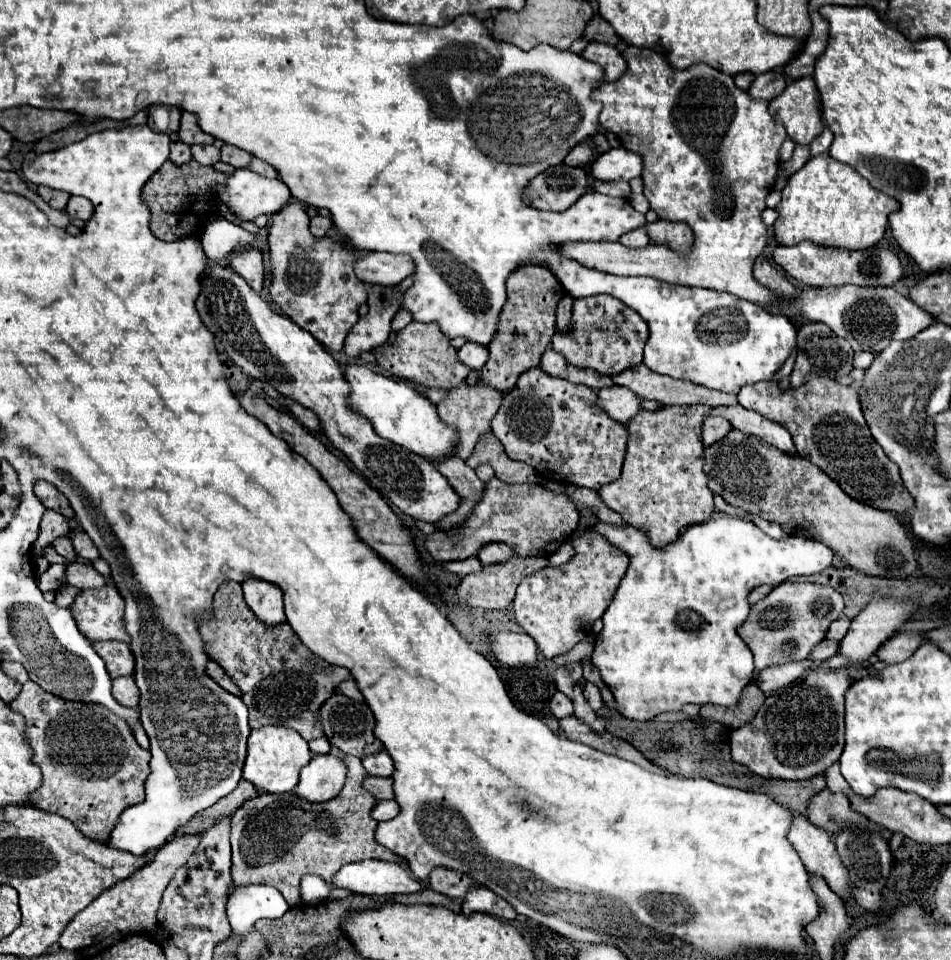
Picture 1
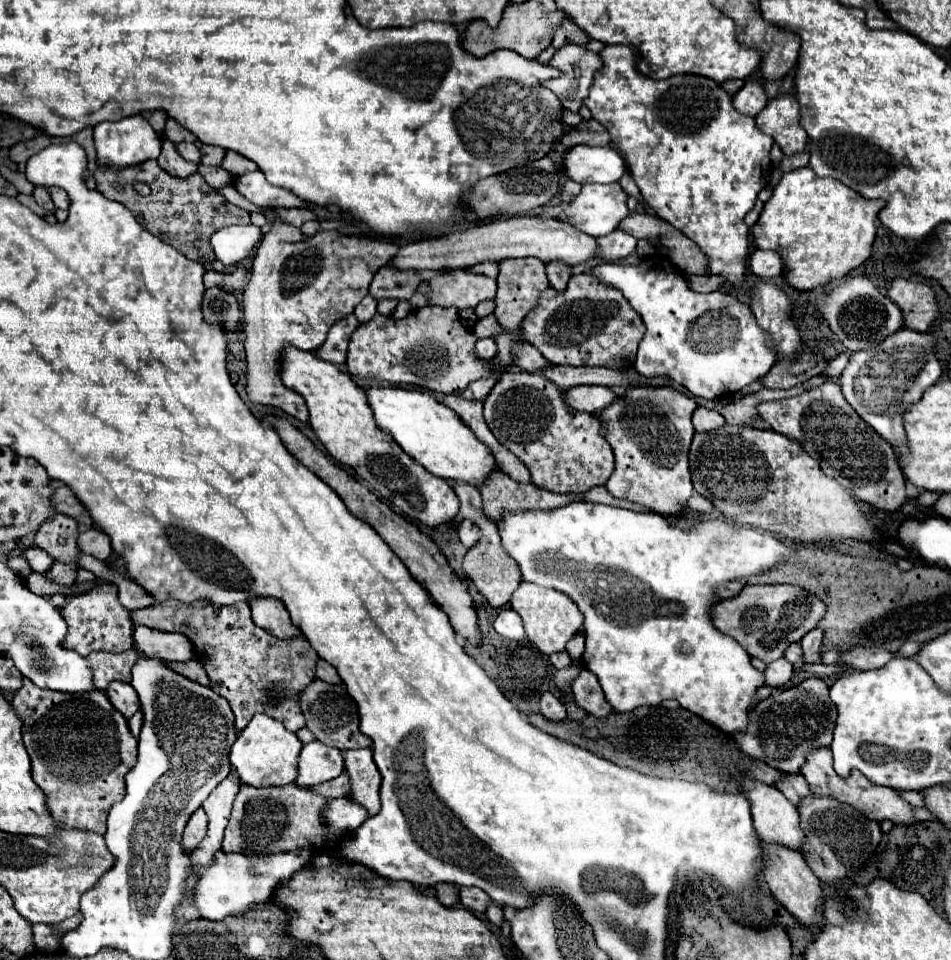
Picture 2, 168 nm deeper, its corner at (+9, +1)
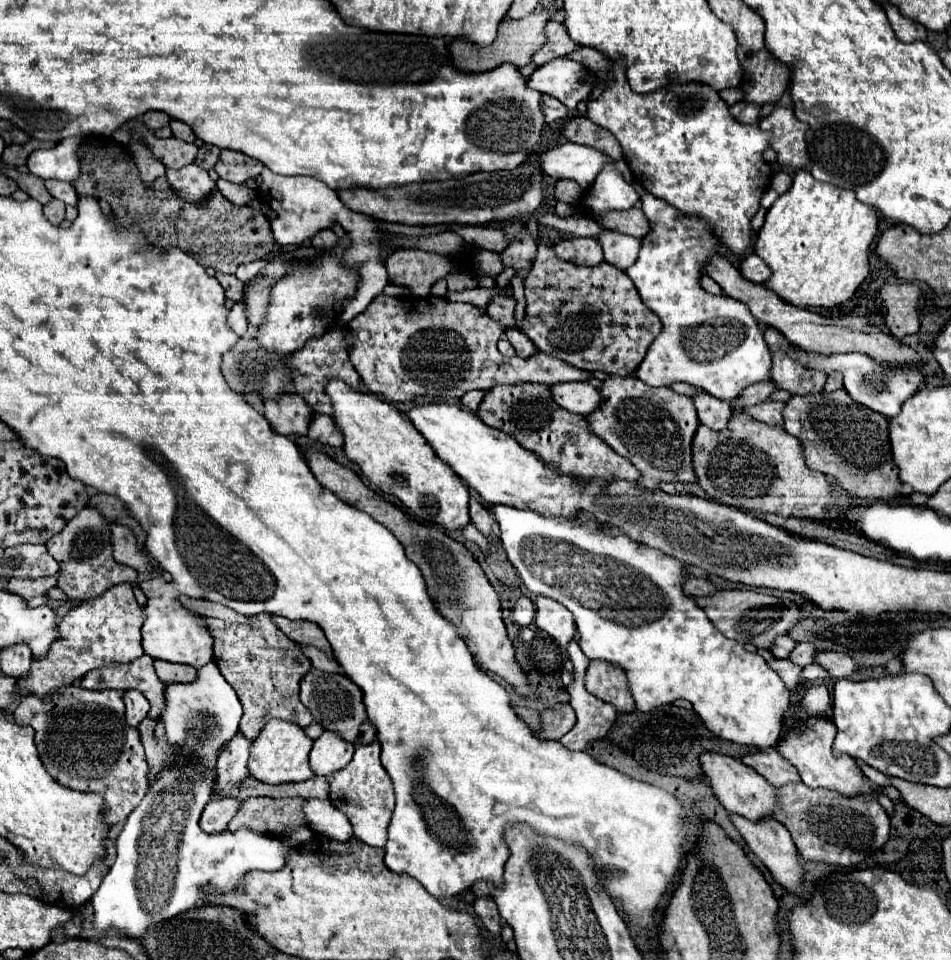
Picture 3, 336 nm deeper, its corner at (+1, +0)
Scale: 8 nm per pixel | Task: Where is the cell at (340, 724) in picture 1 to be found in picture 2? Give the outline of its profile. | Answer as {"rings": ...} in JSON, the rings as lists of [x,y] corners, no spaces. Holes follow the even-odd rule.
{"rings":[[[316,679],[312,685],[308,685],[302,693],[300,693],[300,703],[302,703],[302,711],[306,717],[306,727],[314,733],[314,737],[326,745],[332,745],[340,751],[348,751],[348,749],[360,749],[360,747],[370,747],[372,741],[370,737],[362,735],[358,729],[358,707],[354,703],[354,699],[348,695],[346,687],[340,685],[332,685],[326,681]]]}

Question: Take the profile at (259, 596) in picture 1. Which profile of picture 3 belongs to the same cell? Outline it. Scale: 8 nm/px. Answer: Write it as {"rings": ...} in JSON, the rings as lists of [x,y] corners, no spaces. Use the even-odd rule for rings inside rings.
{"rings":[[[272,616],[272,622],[290,640],[294,640],[296,644],[316,646],[316,648],[324,650],[328,656],[332,656],[332,650],[330,650],[328,640],[326,640],[326,646],[324,646],[324,632],[314,622],[308,622],[308,620],[288,620],[288,618],[282,618],[282,616]]]}

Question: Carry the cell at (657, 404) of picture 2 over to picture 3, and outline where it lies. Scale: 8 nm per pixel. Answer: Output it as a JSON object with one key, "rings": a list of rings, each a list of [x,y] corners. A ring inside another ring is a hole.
{"rings":[[[608,376],[600,392],[604,396],[604,402],[586,416],[590,422],[590,430],[642,472],[642,476],[638,478],[638,486],[654,492],[658,490],[660,482],[696,482],[696,474],[692,470],[692,456],[668,456],[668,440],[674,440],[674,448],[678,450],[688,450],[692,446],[692,438],[700,425],[693,398],[676,394],[672,388],[646,386],[636,376]]]}

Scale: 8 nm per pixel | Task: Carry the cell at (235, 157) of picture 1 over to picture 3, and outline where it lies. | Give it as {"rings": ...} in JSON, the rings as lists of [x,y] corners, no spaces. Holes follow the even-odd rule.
{"rings":[[[204,144],[204,146],[198,150],[196,164],[202,166],[204,170],[210,170],[210,168],[216,166],[216,162],[218,162],[218,154],[220,154],[220,150],[218,150],[216,146],[212,146],[212,144]]]}

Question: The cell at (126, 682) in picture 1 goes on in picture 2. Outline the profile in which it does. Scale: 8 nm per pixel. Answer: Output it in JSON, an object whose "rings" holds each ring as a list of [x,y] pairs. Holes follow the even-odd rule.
{"rings":[[[112,681],[110,687],[106,689],[106,695],[110,697],[112,705],[126,717],[130,719],[138,709],[140,709],[140,699],[136,689],[130,683],[124,681]]]}

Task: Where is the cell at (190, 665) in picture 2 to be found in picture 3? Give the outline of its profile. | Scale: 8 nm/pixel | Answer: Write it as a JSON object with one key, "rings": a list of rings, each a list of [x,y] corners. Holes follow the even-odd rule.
{"rings":[[[154,660],[154,668],[158,678],[168,684],[168,682],[194,682],[198,678],[198,670],[188,664],[174,664],[166,660]]]}

